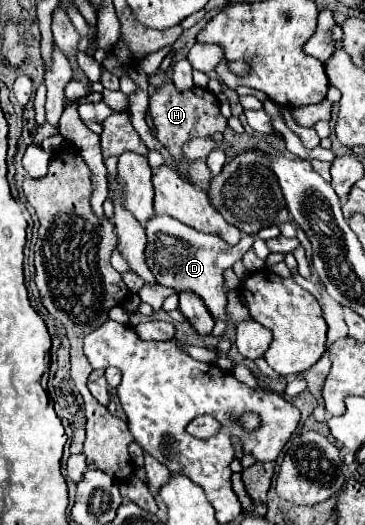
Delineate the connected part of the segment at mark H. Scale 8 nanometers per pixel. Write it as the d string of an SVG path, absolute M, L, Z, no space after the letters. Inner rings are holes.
M167 77L165 83L155 87L149 95L149 115L155 123L157 139L179 161L181 171L185 171L201 189L207 189L207 179L211 179L211 173L207 169L205 161L195 161L195 165L191 165L191 161L187 161L183 157L181 145L183 145L183 141L189 141L191 137L211 137L213 133L223 133L225 131L227 119L219 111L219 99L215 95L211 95L211 91L201 89L201 87L179 91L173 85L173 81Z

